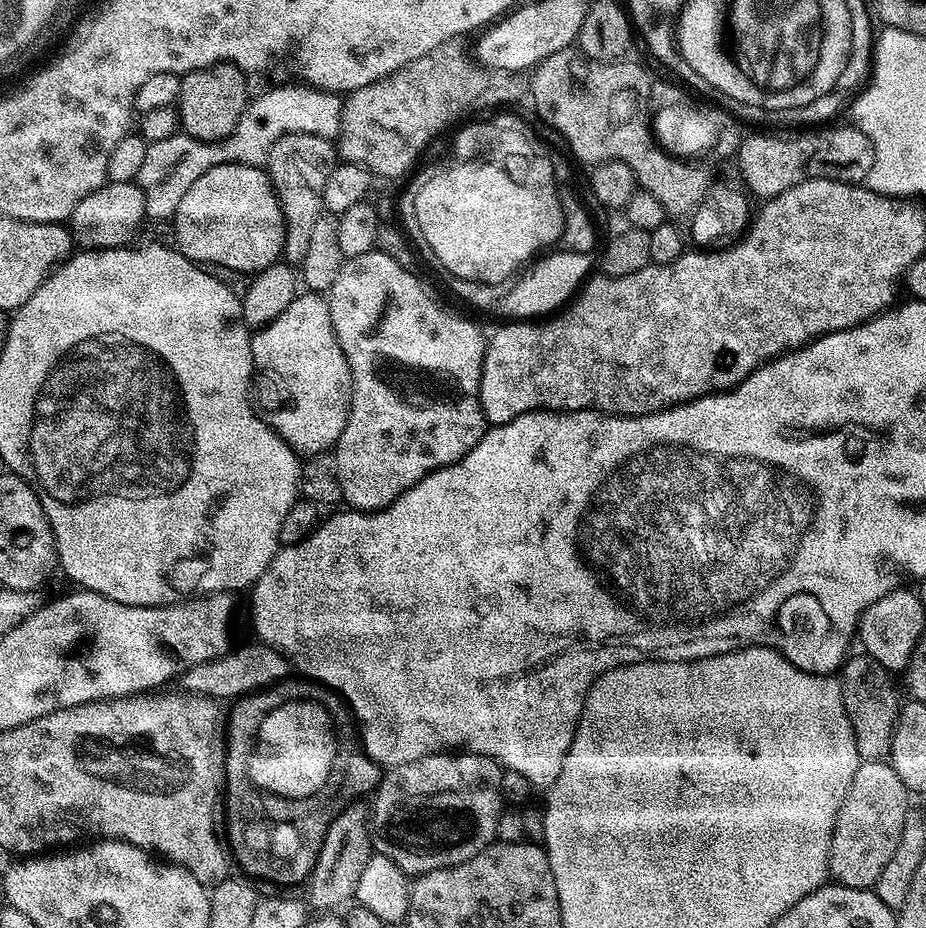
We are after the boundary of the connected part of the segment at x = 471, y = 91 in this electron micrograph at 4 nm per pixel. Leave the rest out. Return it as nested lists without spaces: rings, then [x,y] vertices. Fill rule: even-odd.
[[[463,43],[438,46],[430,50],[430,54],[422,54],[422,58],[414,58],[414,62],[402,66],[394,74],[347,93],[340,106],[339,159],[349,164],[361,164],[373,176],[398,178],[403,172],[410,171],[412,163],[419,158],[420,151],[427,146],[428,140],[434,139],[440,131],[445,131],[448,126],[447,117],[463,108],[483,88],[485,69],[475,59],[472,61],[467,50],[460,44]]]

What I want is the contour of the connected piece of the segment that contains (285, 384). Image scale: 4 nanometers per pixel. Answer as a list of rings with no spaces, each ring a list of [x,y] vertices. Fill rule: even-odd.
[[[297,294],[274,322],[259,329],[264,336],[280,336],[282,360],[274,368],[268,364],[268,370],[262,370],[268,384],[254,386],[263,419],[304,458],[335,449],[352,405],[350,366],[334,334],[328,301],[320,294],[306,295]]]

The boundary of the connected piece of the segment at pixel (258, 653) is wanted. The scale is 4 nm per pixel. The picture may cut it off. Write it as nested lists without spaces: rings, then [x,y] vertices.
[[[263,642],[233,647],[217,660],[207,660],[191,665],[184,676],[183,691],[197,696],[210,696],[217,702],[235,702],[251,692],[258,692],[270,684],[277,683],[289,675],[290,664],[283,652]]]

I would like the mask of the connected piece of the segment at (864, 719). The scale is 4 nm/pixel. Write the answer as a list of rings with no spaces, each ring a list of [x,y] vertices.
[[[866,654],[849,657],[840,670],[839,682],[843,706],[855,730],[855,746],[861,761],[885,761],[892,752],[893,730],[899,712],[900,700],[889,682],[887,671]]]

